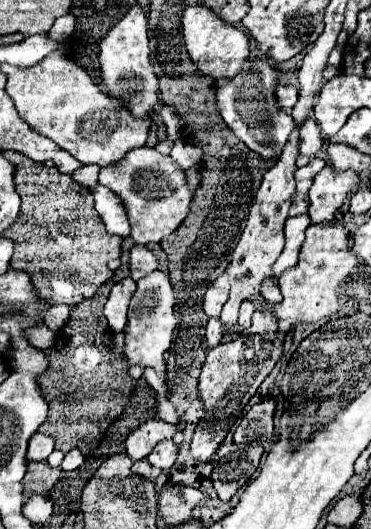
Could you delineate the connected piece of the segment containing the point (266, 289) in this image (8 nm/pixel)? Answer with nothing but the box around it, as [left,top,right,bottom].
[260,278,282,302]

